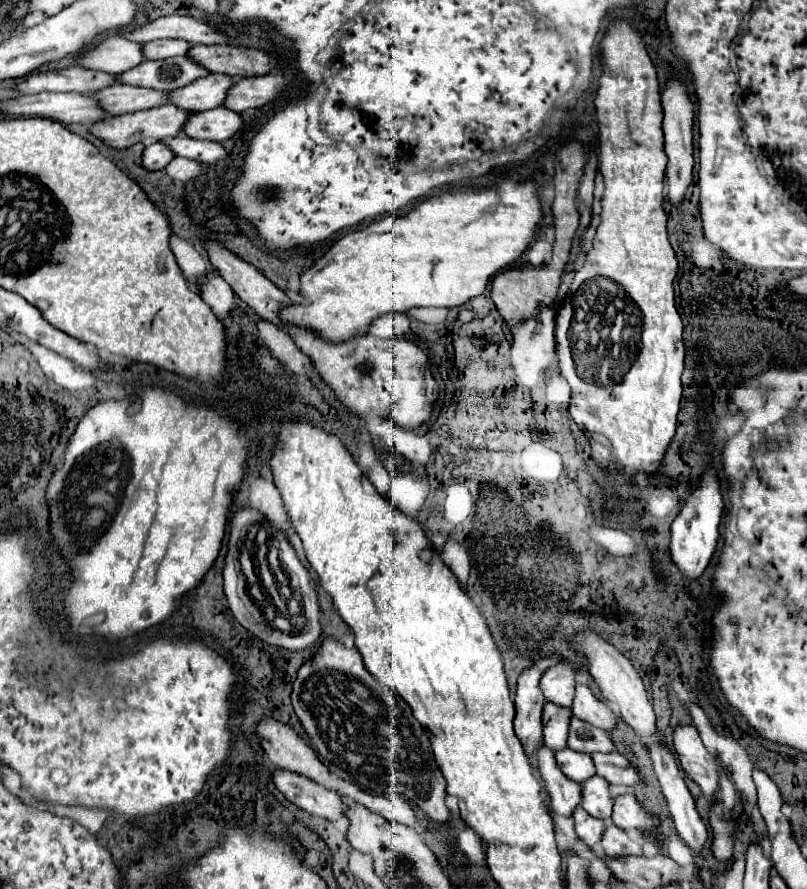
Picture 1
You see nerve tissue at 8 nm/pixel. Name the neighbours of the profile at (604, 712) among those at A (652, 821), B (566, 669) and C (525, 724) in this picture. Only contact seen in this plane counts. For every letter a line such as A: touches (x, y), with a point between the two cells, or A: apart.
A: apart
B: touches (574, 695)
C: apart

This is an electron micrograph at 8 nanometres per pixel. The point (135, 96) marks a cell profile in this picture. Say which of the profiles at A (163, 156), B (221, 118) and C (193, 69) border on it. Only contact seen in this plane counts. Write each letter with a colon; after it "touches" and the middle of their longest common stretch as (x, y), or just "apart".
A: apart
B: apart
C: touches (144, 86)

